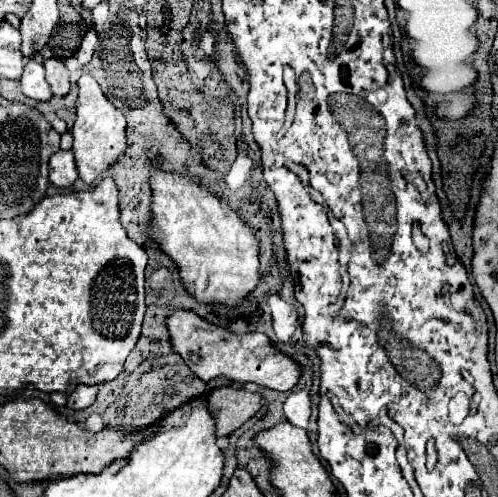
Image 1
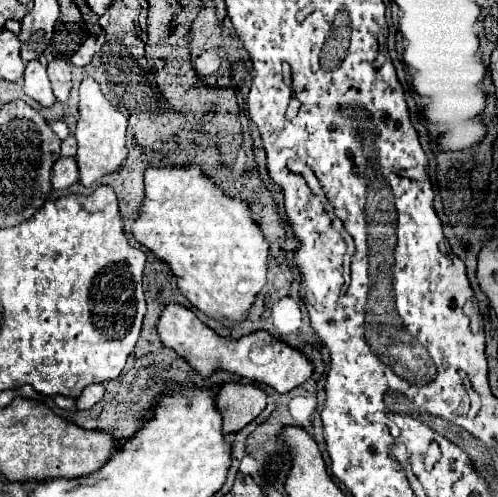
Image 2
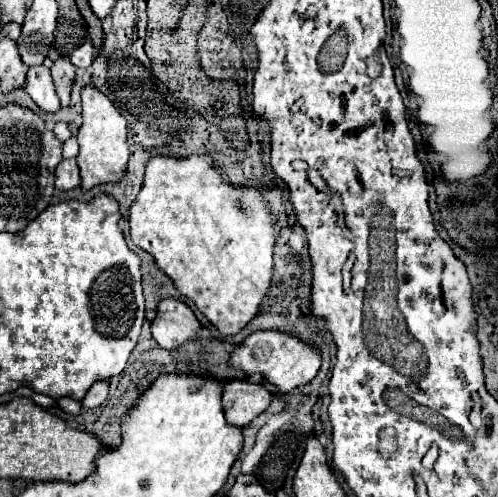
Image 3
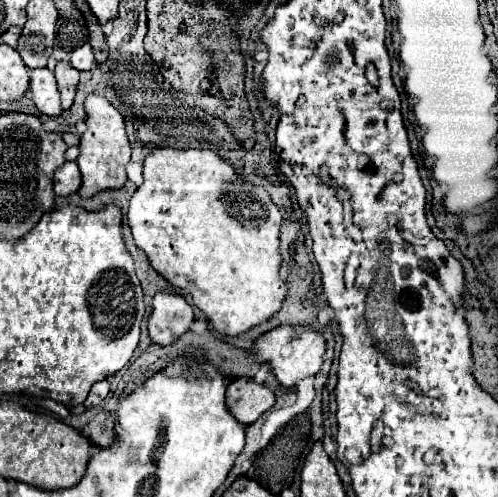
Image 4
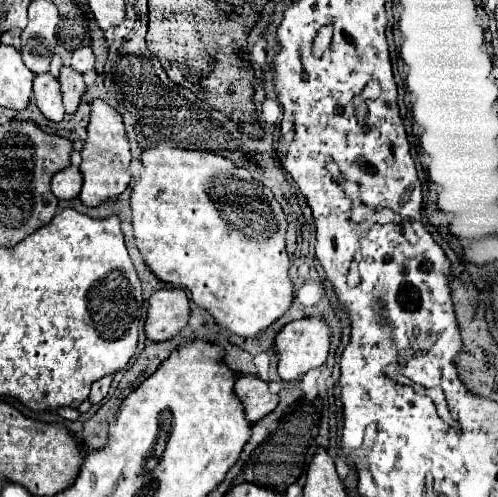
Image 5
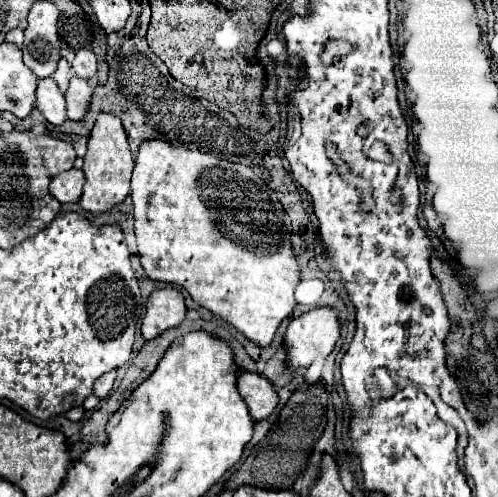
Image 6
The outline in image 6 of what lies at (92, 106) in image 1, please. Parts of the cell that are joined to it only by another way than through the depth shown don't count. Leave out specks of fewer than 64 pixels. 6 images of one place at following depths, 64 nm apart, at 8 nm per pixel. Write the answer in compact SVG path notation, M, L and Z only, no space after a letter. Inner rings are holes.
M106 112L98 114L98 120L88 138L88 152L84 156L82 170L86 174L86 186L84 186L84 194L80 198L80 206L86 212L90 212L94 216L110 212L116 204L122 204L124 198L130 194L130 176L134 170L134 156L128 148L128 140L126 140L120 118L106 114Z

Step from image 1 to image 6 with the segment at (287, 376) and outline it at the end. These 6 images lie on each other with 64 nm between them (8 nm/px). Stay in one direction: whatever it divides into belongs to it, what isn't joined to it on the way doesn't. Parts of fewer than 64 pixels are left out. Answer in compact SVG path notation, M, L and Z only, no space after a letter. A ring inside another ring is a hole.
M176 288L154 290L146 302L146 314L142 320L142 338L152 340L160 332L178 326L186 316L184 296ZM322 306L300 314L290 322L284 344L288 346L288 366L308 368L318 356L326 358L340 338L340 320L334 308Z

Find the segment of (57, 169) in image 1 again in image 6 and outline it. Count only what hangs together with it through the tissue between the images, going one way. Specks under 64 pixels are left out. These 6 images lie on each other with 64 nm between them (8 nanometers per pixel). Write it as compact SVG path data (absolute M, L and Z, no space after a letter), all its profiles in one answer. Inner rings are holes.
M72 168L68 172L58 174L52 182L50 182L50 194L58 200L58 202L78 202L84 190L84 172L78 168Z

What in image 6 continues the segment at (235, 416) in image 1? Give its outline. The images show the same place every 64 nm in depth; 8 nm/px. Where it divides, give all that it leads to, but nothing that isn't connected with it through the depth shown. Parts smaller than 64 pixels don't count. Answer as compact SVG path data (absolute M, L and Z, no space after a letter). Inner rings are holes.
M244 372L238 378L238 390L242 394L242 398L248 404L250 416L254 420L264 420L268 418L274 408L278 406L278 394L272 386L272 382L256 372Z

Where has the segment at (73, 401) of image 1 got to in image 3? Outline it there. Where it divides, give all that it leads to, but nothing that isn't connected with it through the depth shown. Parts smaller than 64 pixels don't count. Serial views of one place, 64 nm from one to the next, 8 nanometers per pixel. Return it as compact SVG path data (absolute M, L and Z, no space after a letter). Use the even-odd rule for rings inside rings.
M96 382L96 384L88 390L86 398L82 400L82 406L84 406L84 408L98 408L98 406L106 400L106 396L108 396L108 382Z

